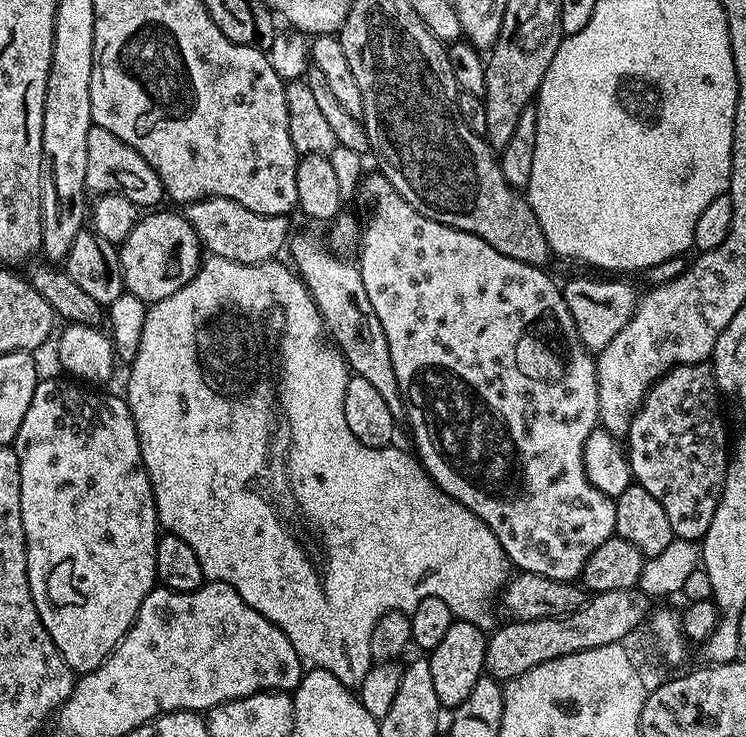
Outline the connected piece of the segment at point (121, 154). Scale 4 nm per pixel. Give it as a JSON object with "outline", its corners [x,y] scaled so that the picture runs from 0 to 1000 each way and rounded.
{"outline":[[[127,171],[119,176],[118,224],[113,254],[119,262],[129,261],[127,263],[166,262],[174,269],[174,274],[198,285],[208,284],[213,278],[209,275],[214,270],[218,273],[223,266],[218,247],[212,242],[209,232],[190,214],[190,209],[169,198],[169,193],[153,187],[147,176],[137,176]]]}

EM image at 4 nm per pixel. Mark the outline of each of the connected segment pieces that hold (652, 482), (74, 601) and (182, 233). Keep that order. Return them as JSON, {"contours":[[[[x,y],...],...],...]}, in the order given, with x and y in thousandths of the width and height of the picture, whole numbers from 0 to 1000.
{"contours":[[[[918,494],[875,522],[863,552],[847,570],[845,634],[851,655],[882,676],[909,733],[942,734],[971,668],[979,592],[976,597],[971,570],[960,560],[965,541],[960,512],[949,494]]],[[[55,514],[50,520],[46,540],[40,540],[40,556],[35,556],[35,567],[29,567],[29,578],[24,578],[19,612],[27,628],[27,691],[32,715],[32,742],[38,746],[40,806],[46,811],[46,822],[56,839],[56,849],[62,849],[72,877],[78,877],[83,893],[97,905],[98,913],[111,915],[123,912],[157,879],[161,867],[172,859],[172,851],[182,843],[182,834],[190,817],[204,805],[204,799],[210,791],[212,707],[209,704],[209,677],[204,674],[204,657],[198,651],[198,642],[190,638],[188,596],[182,588],[180,567],[172,554],[170,541],[165,536],[143,537],[139,532],[109,524],[95,514],[91,516]]],[[[205,286],[180,307],[174,323],[160,332],[161,364],[166,368],[166,389],[194,410],[228,404],[263,374],[271,357],[271,327],[251,292]]]]}

